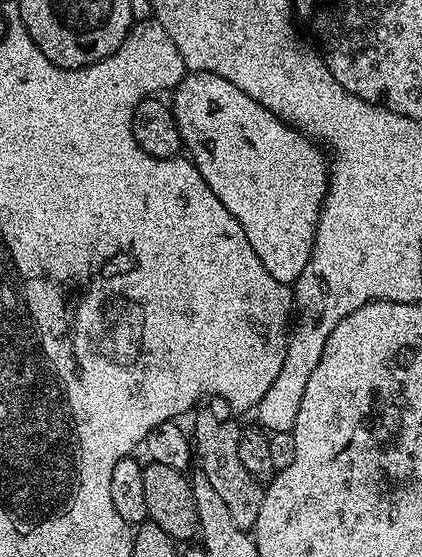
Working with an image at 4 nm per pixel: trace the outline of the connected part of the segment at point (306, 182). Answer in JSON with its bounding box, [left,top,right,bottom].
[172,72,330,286]

